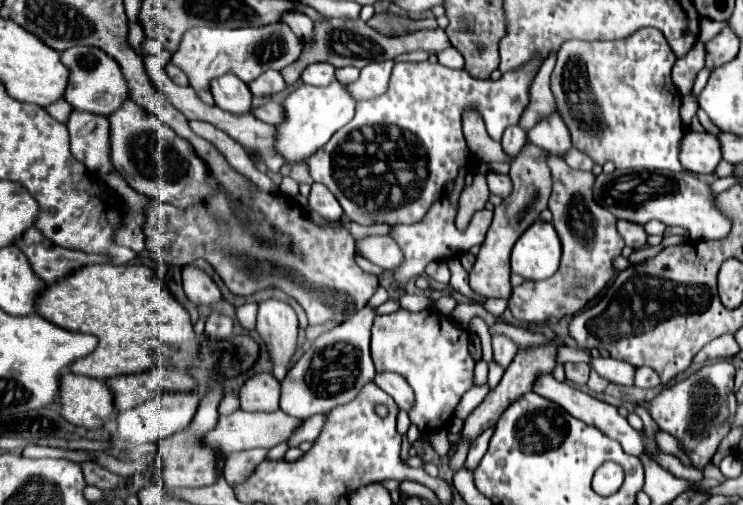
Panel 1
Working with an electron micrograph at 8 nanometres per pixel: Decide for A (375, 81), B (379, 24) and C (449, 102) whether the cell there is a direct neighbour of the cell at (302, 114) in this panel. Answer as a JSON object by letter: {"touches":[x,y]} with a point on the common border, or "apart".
{"A":{"touches":[349,94]},"B":"apart","C":{"touches":[333,133]}}

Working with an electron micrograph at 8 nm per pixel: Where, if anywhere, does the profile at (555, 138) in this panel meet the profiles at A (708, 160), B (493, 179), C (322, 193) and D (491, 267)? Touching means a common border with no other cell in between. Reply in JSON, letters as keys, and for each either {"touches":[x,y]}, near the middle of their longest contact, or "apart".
{"A":"apart","B":"apart","C":"apart","D":{"touches":[538,147]}}

